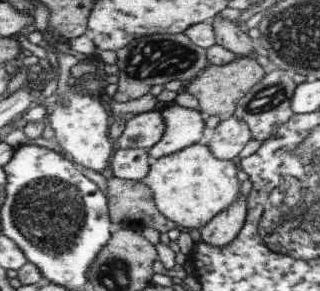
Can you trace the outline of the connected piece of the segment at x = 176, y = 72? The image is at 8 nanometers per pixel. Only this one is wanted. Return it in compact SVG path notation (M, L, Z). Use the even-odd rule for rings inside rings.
M183 33L140 36L115 50L115 54L118 81L115 93L109 96L109 102L125 103L135 100L149 93L151 86L163 85L169 80L180 80L186 83L196 77L208 63L205 49L194 46Z

